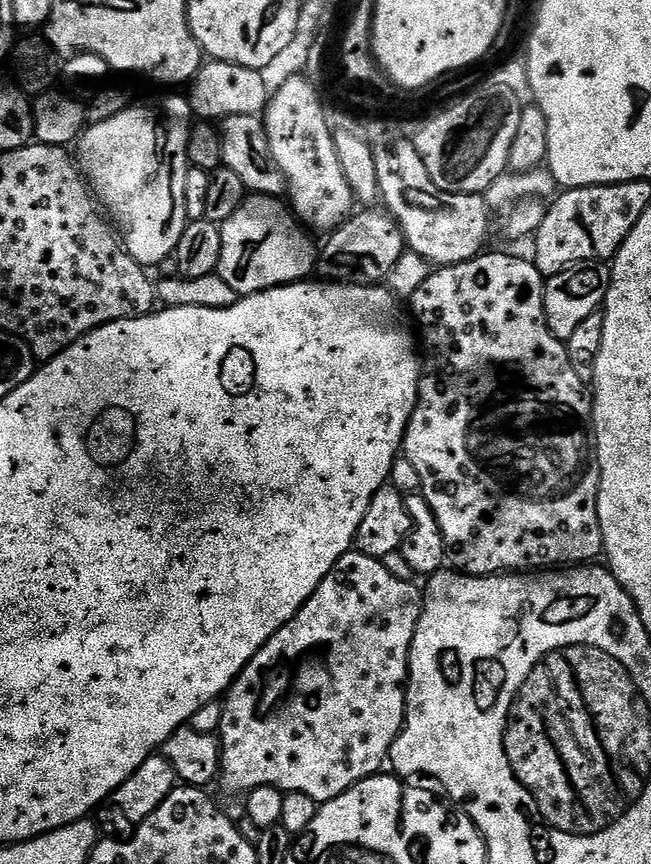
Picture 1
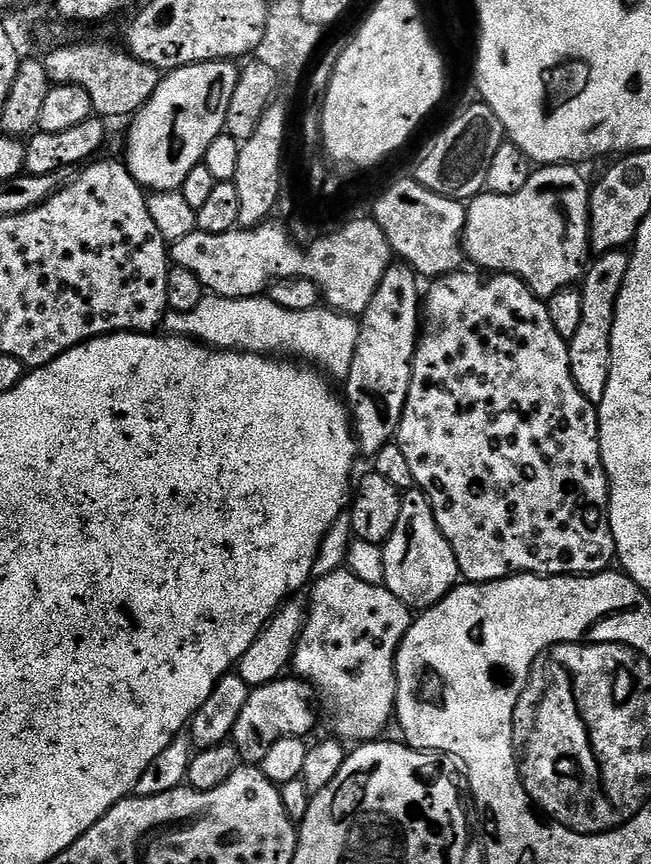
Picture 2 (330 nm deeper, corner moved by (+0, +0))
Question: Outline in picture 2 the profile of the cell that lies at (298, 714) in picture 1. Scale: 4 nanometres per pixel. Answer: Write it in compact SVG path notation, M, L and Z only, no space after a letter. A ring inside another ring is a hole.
M337 570L315 581L312 597L306 600L304 624L292 651L291 671L314 693L322 716L332 727L331 735L341 741L371 742L385 735L384 727L394 720L396 711L396 650L414 616L383 583L358 577L349 570Z

